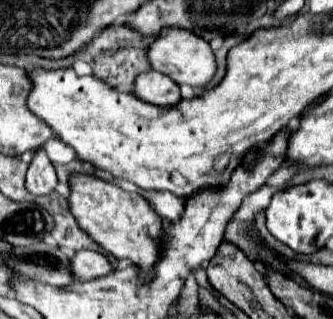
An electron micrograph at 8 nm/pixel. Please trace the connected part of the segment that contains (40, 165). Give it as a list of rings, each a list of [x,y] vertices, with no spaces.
[[[38,149],[34,153],[34,159],[28,167],[26,175],[26,189],[34,195],[48,195],[54,191],[58,179],[56,179],[56,169],[50,163],[48,155],[44,149]]]

